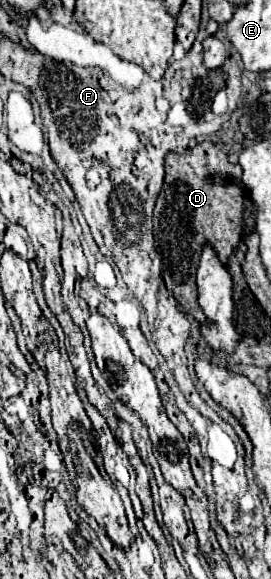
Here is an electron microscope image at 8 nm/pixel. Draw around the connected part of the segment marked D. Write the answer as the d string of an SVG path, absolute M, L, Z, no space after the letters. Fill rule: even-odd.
M203 141L197 147L185 151L171 151L165 157L165 181L159 191L153 209L153 237L161 255L163 267L169 275L165 281L183 307L195 321L205 323L203 311L197 303L195 273L199 265L199 253L203 243L211 243L219 253L219 259L227 263L227 257L235 251L243 236L243 183L241 167L231 165L227 153L215 143Z

